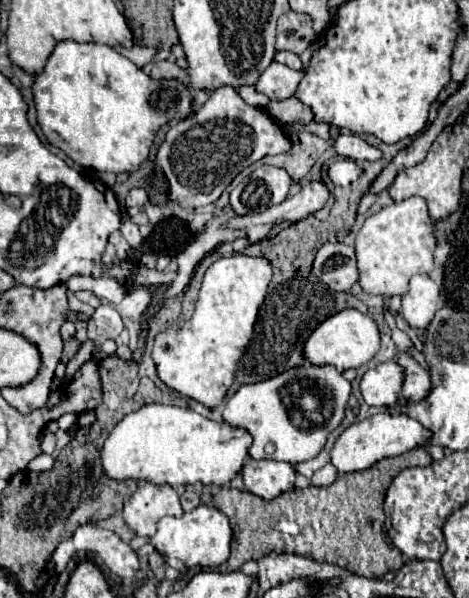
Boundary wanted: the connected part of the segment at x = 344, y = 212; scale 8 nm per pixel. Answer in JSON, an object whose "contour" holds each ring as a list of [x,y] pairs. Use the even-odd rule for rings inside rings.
{"contour":[[[373,135],[366,137],[366,141],[384,152],[384,158],[380,161],[357,161],[358,166],[362,169],[358,183],[352,183],[351,188],[339,187],[332,184],[327,174],[321,174],[322,179],[327,183],[333,194],[334,190],[334,208],[328,216],[326,222],[316,220],[314,216],[308,216],[296,224],[292,224],[290,228],[282,230],[278,236],[250,244],[244,252],[244,256],[250,254],[260,254],[262,258],[266,258],[272,264],[272,282],[270,282],[270,296],[266,298],[266,310],[260,312],[258,324],[256,324],[256,334],[254,340],[250,342],[248,352],[244,354],[244,358],[240,360],[240,370],[236,374],[236,384],[256,384],[268,378],[274,378],[290,368],[298,368],[304,364],[304,356],[302,356],[302,346],[304,340],[308,338],[308,334],[320,324],[324,322],[324,318],[348,308],[360,310],[362,314],[368,314],[368,306],[364,302],[360,302],[356,296],[346,294],[346,292],[334,292],[328,290],[328,286],[324,286],[324,282],[320,282],[318,278],[312,278],[312,260],[316,250],[326,244],[326,242],[334,242],[334,240],[344,240],[346,234],[350,232],[352,224],[354,224],[354,216],[356,216],[356,204],[360,202],[362,194],[366,192],[378,174],[383,170],[381,166],[386,166],[390,162],[390,158],[394,156],[394,152],[406,149],[412,138],[402,139],[394,146],[386,146],[382,144],[378,138]]]}

